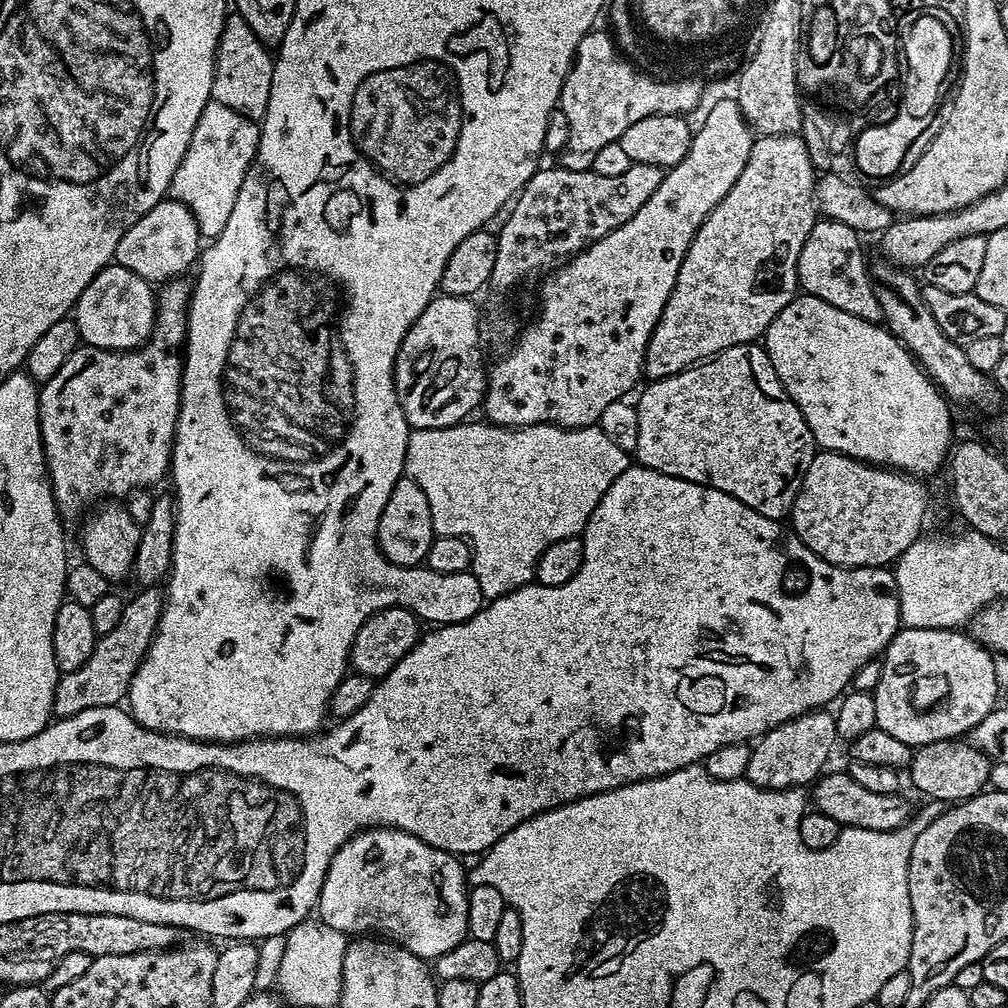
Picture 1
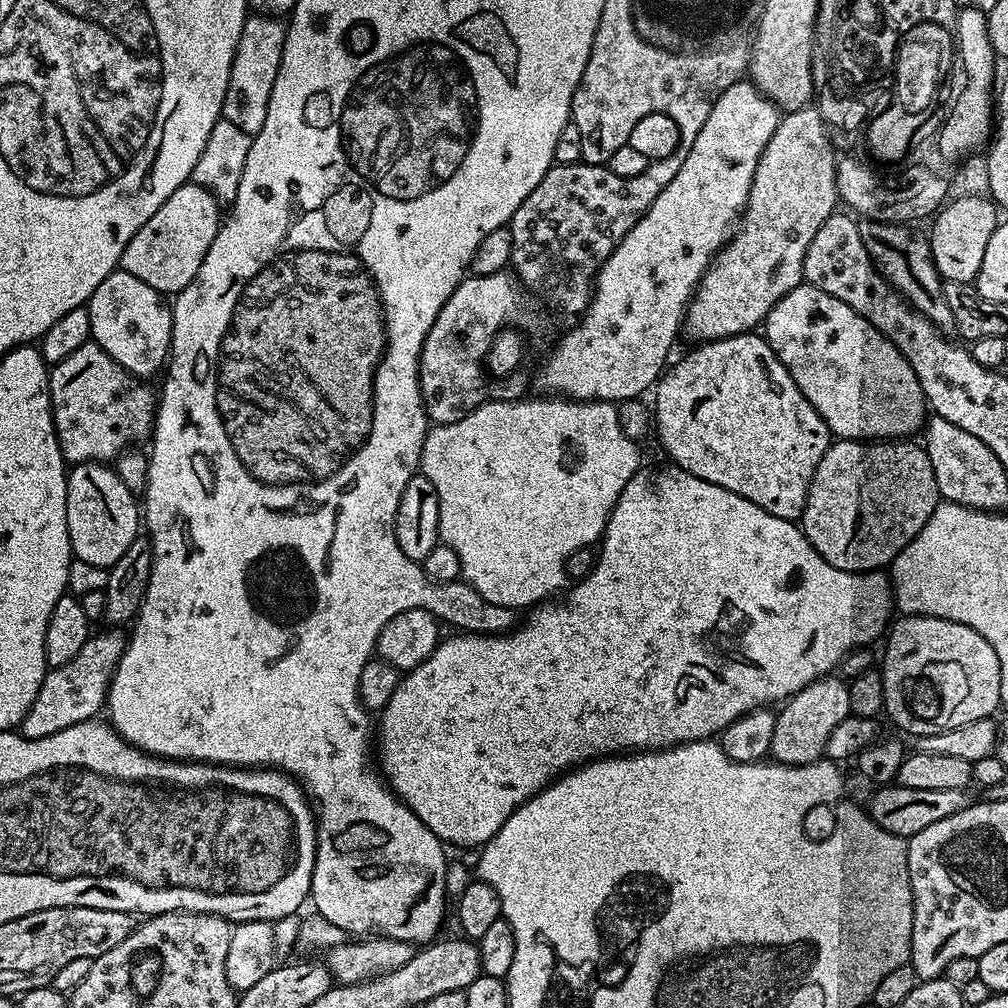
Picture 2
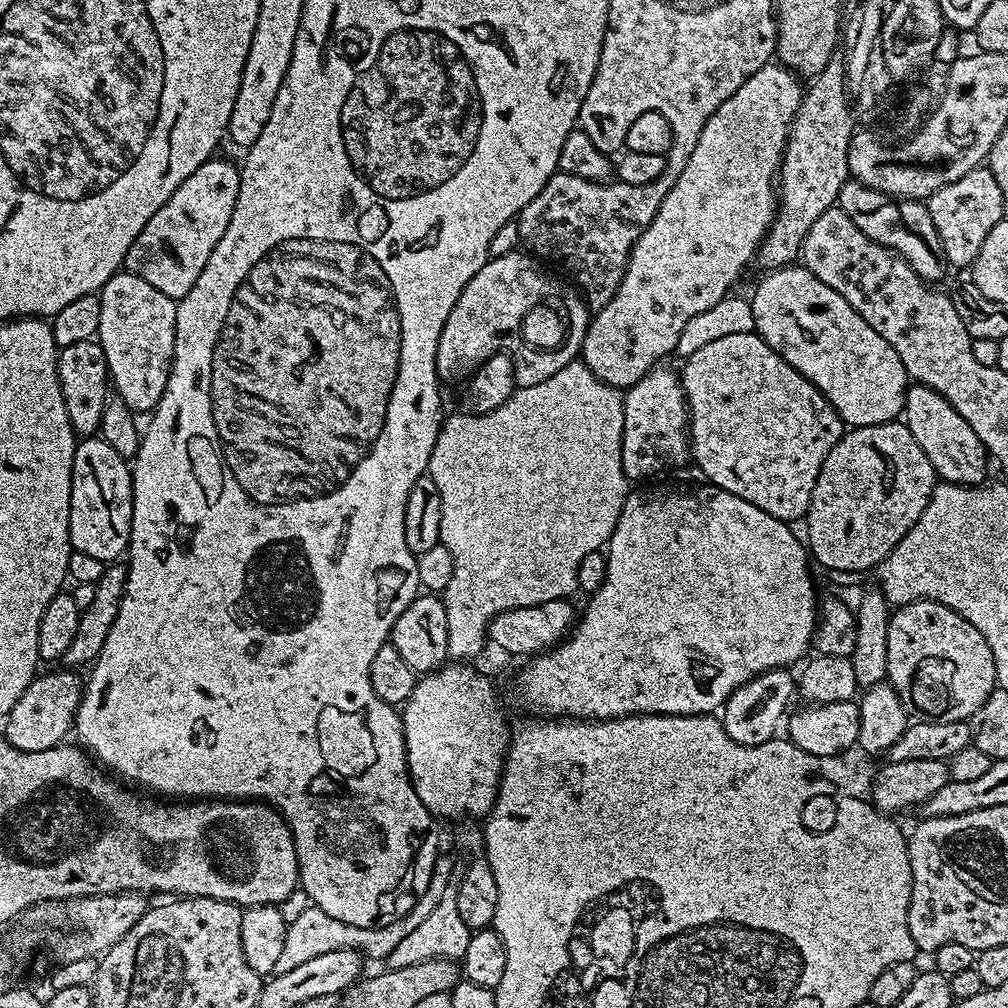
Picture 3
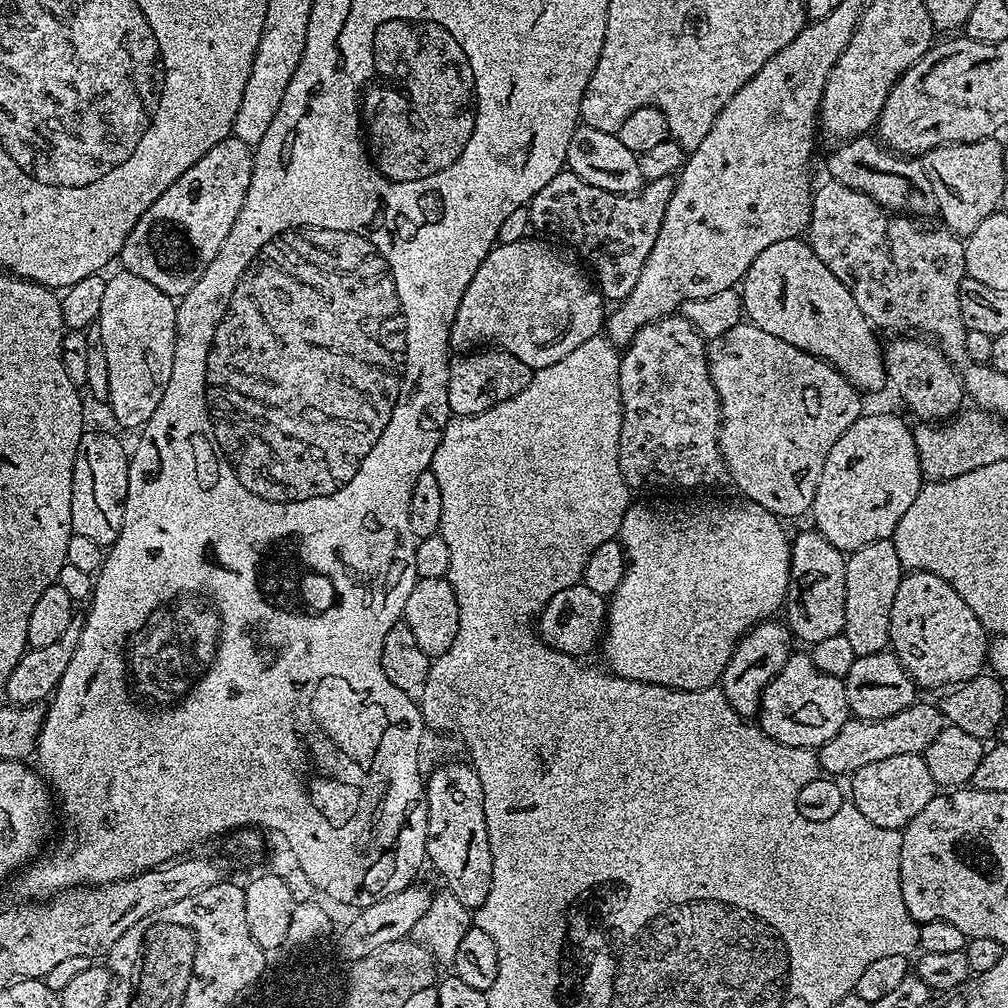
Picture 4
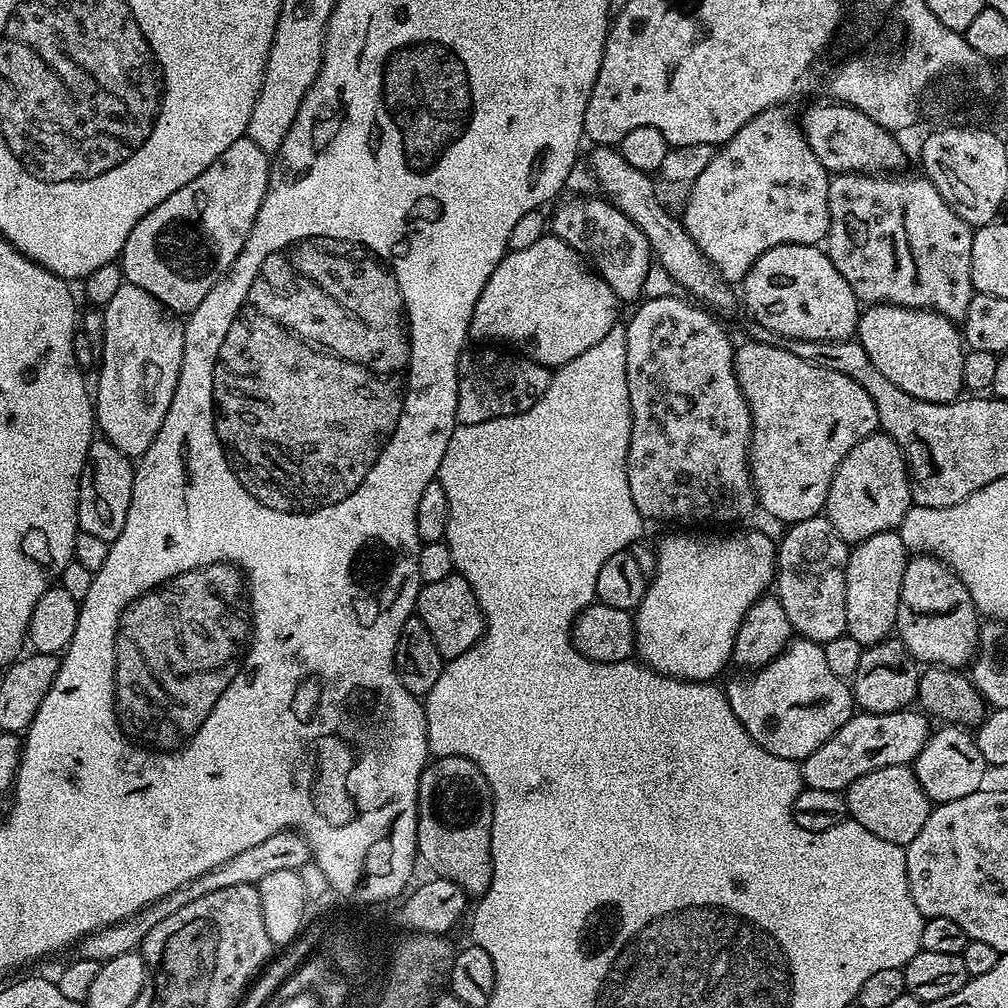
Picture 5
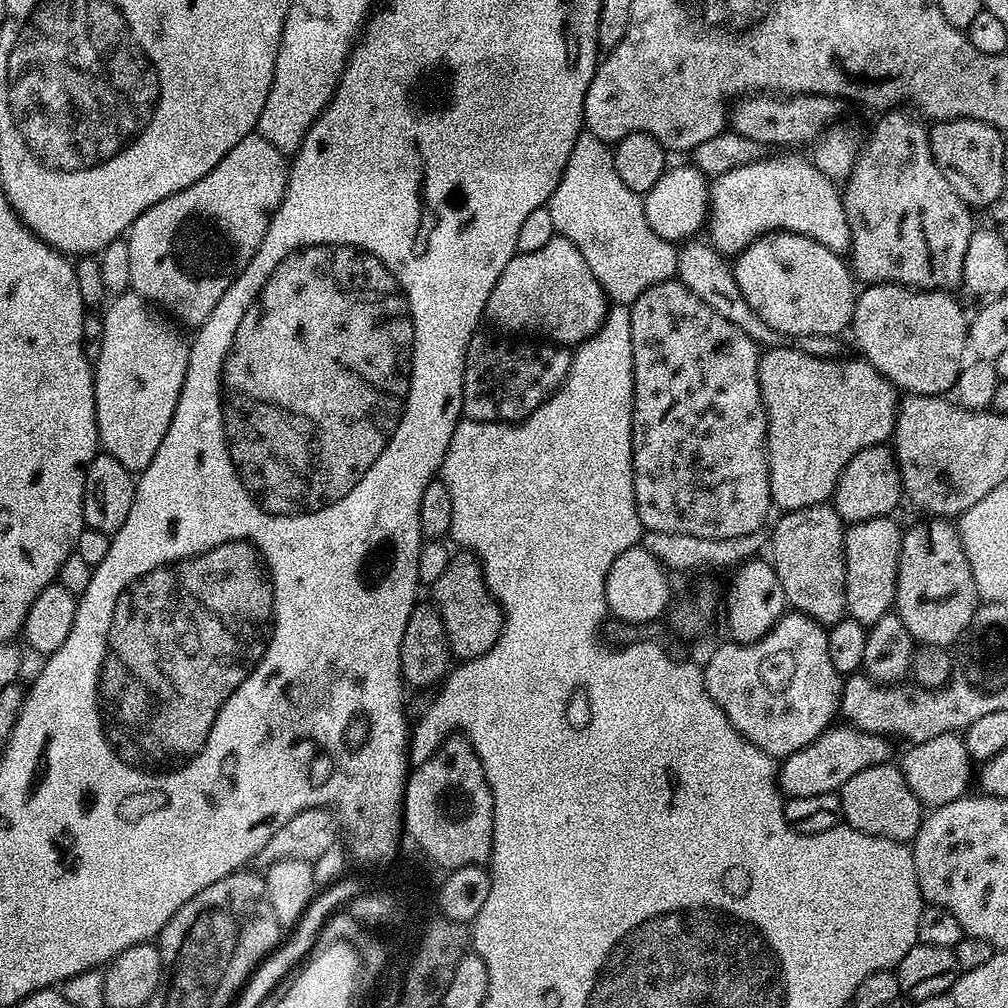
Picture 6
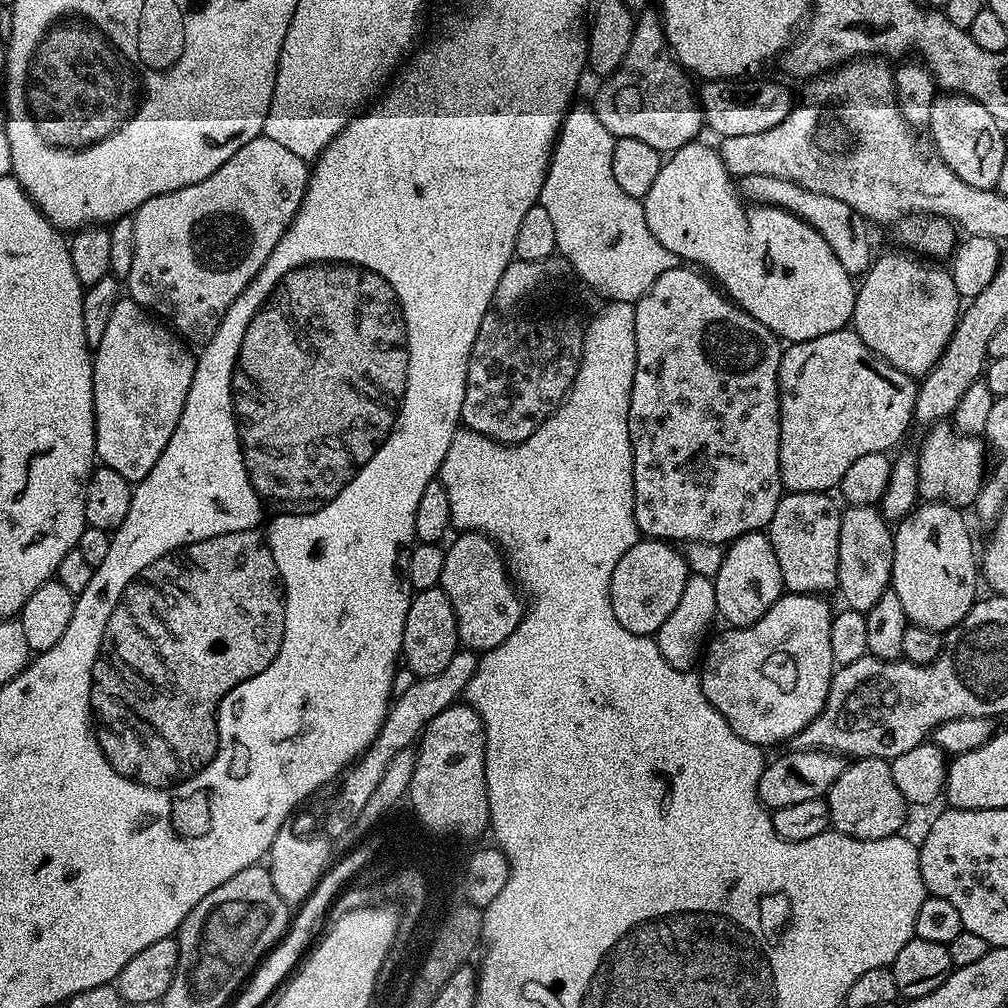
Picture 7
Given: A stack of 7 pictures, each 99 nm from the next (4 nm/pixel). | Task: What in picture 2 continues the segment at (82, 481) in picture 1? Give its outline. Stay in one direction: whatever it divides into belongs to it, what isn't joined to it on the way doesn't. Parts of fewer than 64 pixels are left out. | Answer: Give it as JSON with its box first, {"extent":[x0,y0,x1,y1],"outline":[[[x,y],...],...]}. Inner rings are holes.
{"extent":[48,342,158,466],"outline":[[[87,342],[79,346],[69,357],[62,358],[54,365],[48,377],[48,389],[50,390],[50,398],[52,399],[52,417],[54,418],[54,426],[58,434],[60,449],[62,450],[65,461],[69,465],[75,466],[77,464],[115,461],[125,449],[131,449],[133,446],[140,444],[138,443],[139,440],[147,441],[151,437],[158,407],[158,396],[155,391],[151,392],[144,384],[147,383],[141,382],[137,377],[132,376],[121,364],[114,362],[114,358],[107,356],[94,342]]]}

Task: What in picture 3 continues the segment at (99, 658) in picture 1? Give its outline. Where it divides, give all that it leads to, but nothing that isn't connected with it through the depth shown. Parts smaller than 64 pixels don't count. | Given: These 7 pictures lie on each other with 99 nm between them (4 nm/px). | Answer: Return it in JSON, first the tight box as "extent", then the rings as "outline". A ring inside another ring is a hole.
{"extent":[2,670,85,752],"outline":[[[76,670],[64,672],[48,672],[37,675],[36,679],[26,686],[22,698],[14,702],[7,716],[3,717],[2,734],[10,746],[27,752],[50,750],[65,739],[64,736],[73,731],[76,722],[76,711],[84,696],[85,681]]]}

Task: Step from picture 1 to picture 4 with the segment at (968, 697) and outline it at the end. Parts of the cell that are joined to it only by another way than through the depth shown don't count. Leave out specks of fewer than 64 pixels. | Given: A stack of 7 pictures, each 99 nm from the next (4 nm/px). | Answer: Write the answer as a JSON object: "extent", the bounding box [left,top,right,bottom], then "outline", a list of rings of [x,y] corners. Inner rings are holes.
{"extent":[890,573,990,689],"outline":[[[909,573],[901,579],[894,598],[894,610],[890,610],[890,648],[908,672],[908,677],[921,689],[944,688],[947,684],[967,686],[985,671],[990,656],[990,636],[982,622],[978,622],[974,610],[958,598],[949,584],[928,573]]]}

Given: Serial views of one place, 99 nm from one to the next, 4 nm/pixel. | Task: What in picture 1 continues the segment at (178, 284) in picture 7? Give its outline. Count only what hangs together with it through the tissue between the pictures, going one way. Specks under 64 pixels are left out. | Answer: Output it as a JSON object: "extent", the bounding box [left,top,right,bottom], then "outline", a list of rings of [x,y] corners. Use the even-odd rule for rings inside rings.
{"extent":[115,198,202,286],"outline":[[[165,198],[154,205],[118,242],[115,263],[138,274],[138,278],[159,286],[185,275],[188,267],[195,265],[202,255],[202,237],[194,214],[182,202]]]}

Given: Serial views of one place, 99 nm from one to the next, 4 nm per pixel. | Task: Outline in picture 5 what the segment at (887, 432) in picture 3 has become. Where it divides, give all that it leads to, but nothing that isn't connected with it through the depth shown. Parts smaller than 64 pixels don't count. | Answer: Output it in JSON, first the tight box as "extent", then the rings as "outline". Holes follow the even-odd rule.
{"extent":[826,430,913,546],"outline":[[[883,430],[862,438],[862,442],[842,458],[830,482],[826,515],[834,530],[838,530],[849,546],[855,546],[874,534],[899,529],[902,518],[913,507],[908,478],[908,463],[902,450]]]}

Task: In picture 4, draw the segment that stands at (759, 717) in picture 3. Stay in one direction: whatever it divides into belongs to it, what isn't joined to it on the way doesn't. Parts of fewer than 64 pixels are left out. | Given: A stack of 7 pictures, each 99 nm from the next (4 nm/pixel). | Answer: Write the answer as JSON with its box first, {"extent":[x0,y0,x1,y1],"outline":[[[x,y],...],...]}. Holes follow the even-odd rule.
{"extent":[722,622,794,718],"outline":[[[765,622],[757,625],[741,640],[732,654],[732,661],[724,668],[722,691],[740,717],[752,718],[760,712],[764,693],[775,677],[783,671],[788,661],[790,655],[788,643],[793,643],[794,637],[787,623],[776,623]]]}

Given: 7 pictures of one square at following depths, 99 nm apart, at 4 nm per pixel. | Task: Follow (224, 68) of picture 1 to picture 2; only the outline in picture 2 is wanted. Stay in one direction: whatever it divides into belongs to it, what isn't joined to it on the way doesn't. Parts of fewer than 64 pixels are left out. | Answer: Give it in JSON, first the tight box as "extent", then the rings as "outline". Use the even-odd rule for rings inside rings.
{"extent":[223,14,284,137],"outline":[[[263,14],[249,15],[242,26],[242,38],[238,38],[238,50],[230,66],[230,82],[224,99],[223,119],[234,122],[238,130],[255,137],[266,122],[266,110],[270,106],[270,90],[274,90],[274,78],[278,78],[278,66],[282,62],[284,33],[283,19]]]}

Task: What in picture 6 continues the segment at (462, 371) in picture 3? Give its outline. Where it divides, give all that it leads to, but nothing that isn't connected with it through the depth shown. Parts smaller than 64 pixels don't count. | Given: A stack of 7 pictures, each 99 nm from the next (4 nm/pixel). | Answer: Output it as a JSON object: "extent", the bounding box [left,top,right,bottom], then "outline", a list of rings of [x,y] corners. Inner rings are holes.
{"extent":[484,235,609,346],"outline":[[[555,235],[542,250],[517,252],[506,262],[506,270],[498,274],[498,282],[490,290],[484,316],[508,334],[541,332],[545,341],[557,346],[579,346],[600,329],[609,307],[608,297],[598,278],[590,274],[578,246],[565,236]]]}

